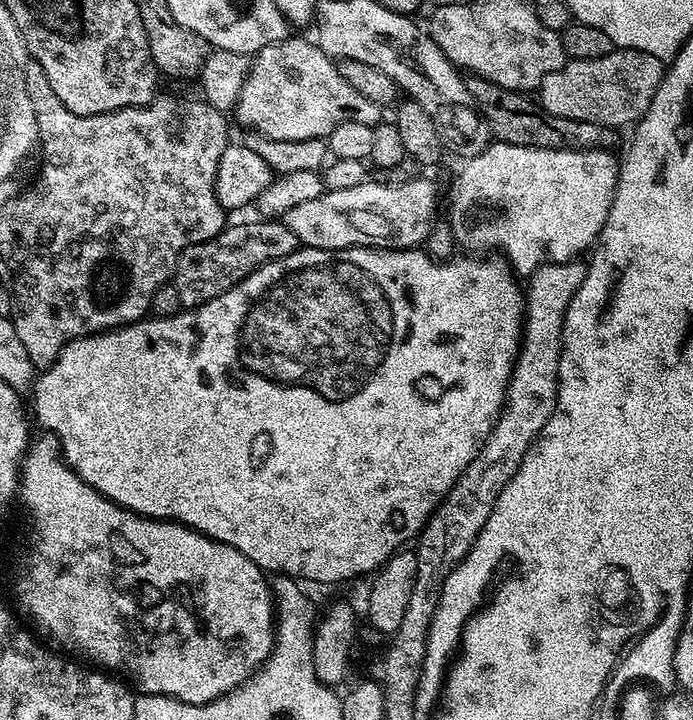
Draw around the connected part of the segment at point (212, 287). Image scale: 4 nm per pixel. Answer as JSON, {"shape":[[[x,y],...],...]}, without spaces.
{"shape":[[[272,222],[276,224],[244,224],[236,232],[233,238],[231,231],[219,232],[212,240],[207,240],[205,244],[199,245],[200,257],[196,260],[196,269],[192,272],[192,280],[196,283],[196,288],[201,292],[201,297],[211,298],[221,296],[226,290],[230,290],[234,285],[240,284],[256,268],[261,268],[263,264],[269,264],[271,260],[281,260],[283,256],[289,256],[296,251],[298,241],[294,231],[287,228],[283,222]]]}

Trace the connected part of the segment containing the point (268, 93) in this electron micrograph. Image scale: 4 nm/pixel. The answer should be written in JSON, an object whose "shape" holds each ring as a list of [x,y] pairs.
{"shape":[[[290,34],[277,43],[264,46],[255,53],[246,77],[238,90],[234,116],[245,127],[279,141],[326,138],[342,120],[360,122],[360,98],[364,95],[342,76],[333,57],[326,55],[315,41],[304,40],[300,34]]]}

